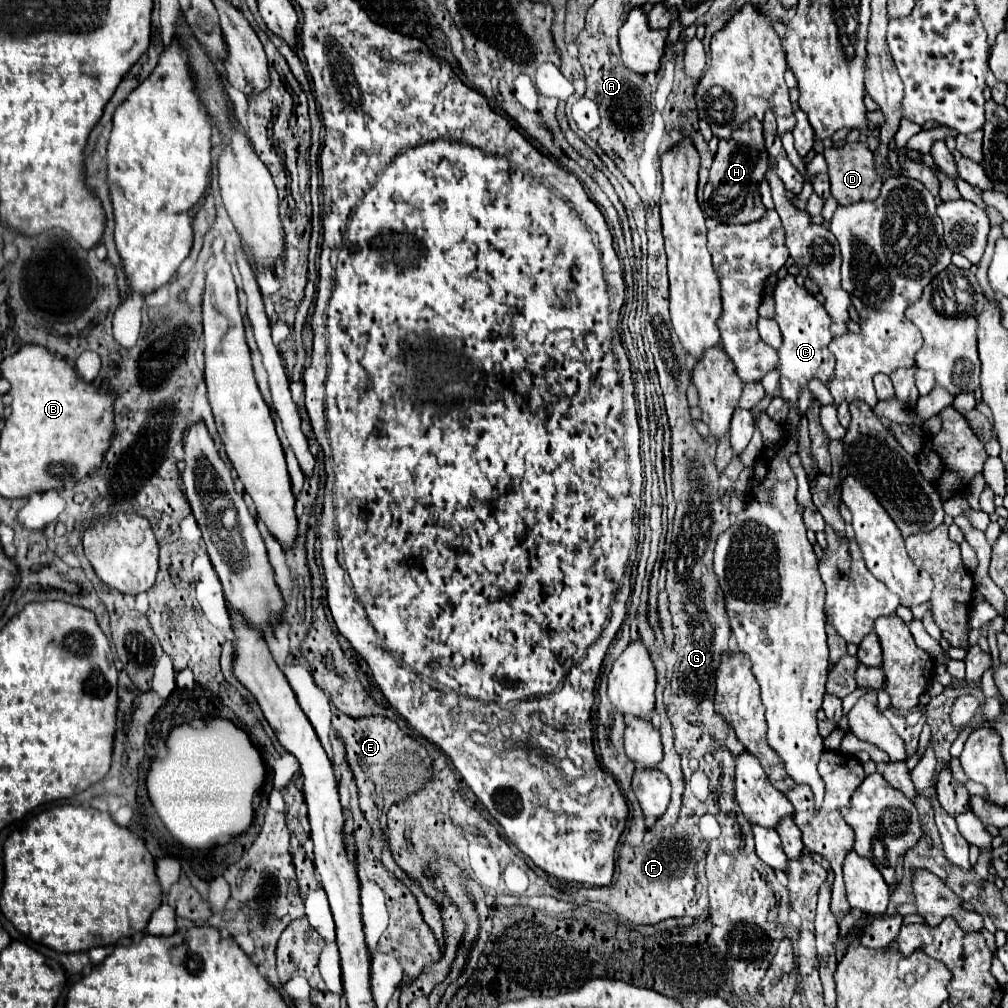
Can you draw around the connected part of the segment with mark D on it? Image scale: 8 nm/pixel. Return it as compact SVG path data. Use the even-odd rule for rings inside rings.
M851 142L845 144L843 148L825 148L825 160L829 166L829 178L831 178L831 194L841 206L849 206L853 202L863 202L863 200L873 200L879 196L883 178L873 172L873 152L863 144L863 142Z

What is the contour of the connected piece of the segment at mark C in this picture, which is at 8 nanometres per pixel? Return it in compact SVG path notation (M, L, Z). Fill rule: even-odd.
M787 274L773 292L775 298L775 322L779 324L779 330L783 334L783 342L777 348L777 372L779 372L779 390L783 402L789 406L797 406L797 398L803 388L809 386L813 378L821 380L823 384L829 384L833 378L833 354L829 352L831 336L831 316L823 308L821 302L817 302L803 286L795 282L791 274Z

